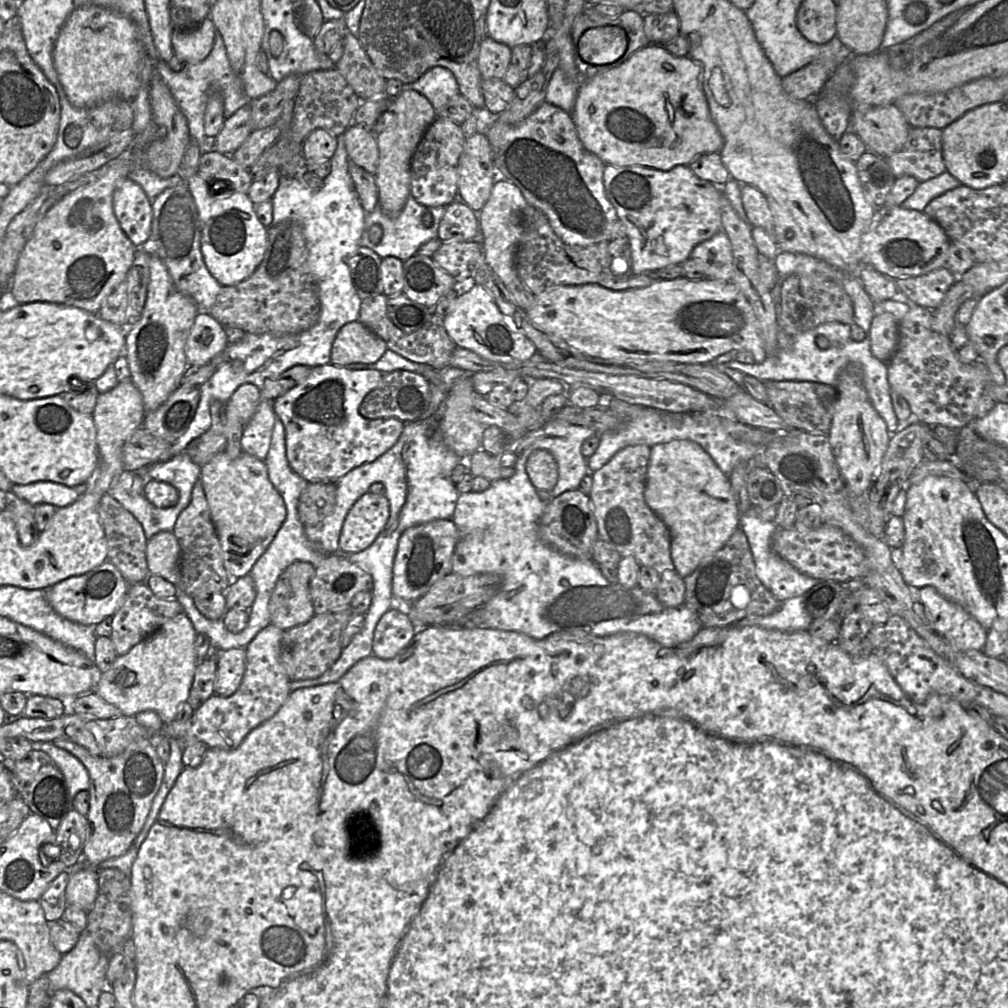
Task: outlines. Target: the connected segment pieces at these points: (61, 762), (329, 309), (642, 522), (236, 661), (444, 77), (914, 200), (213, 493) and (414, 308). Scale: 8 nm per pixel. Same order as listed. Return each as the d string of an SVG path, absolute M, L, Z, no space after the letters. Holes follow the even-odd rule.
M31 742L33 750L43 751L47 755L51 757L51 759L56 763L62 774L64 775L69 795L73 800L76 794L82 790L89 789L89 774L86 767L82 764L82 762L73 756L71 753L63 750L61 748L56 747L52 742Z
M344 133L337 136L337 148L330 159L331 172L319 190L311 190L300 177L280 176L278 188L271 199L271 226L293 219L302 227L309 253L309 267L319 289L321 311L318 322L298 334L245 333L240 341L228 344L221 353L221 364L215 368L211 378L199 386L200 400L194 418L186 432L172 444L172 457L182 450L184 452L192 440L210 428L209 407L212 400L227 403L242 384L254 384L261 390L267 381L277 380L283 372L296 365L315 368L330 364L331 349L337 333L344 325L359 321L360 317L362 299L355 290L348 267L348 258L358 247L369 248L381 258L396 257L405 261L416 255L421 245L438 238L438 227L445 215L446 206L426 207L410 195L402 211L395 217L387 215L379 205L370 213L364 211L349 173L344 138ZM428 212L433 220L429 227L425 227L422 216ZM235 360L243 362L240 373L235 373L232 369Z
M645 445L621 449L591 474L593 483L589 497L599 539L611 545L622 557L632 556L641 566L651 567L661 575L675 567L671 559L670 532L644 499L649 457L650 447Z
M232 648L216 652L217 674L214 694L229 697L239 688L245 672L245 648Z
M436 66L425 72L417 81L404 85L424 95L436 111L440 111L454 96L460 94L453 73L447 68Z
M945 170L936 177L920 182L913 194L901 206L907 209L923 211L933 198L961 184L957 178Z
M225 452L215 455L201 467L200 479L219 538L225 570L231 578L238 579L250 573L284 523L286 519L284 500L270 482L265 462L244 452L235 459L229 458Z
M398 294L387 300L387 314L393 324L405 333L420 329L430 318L433 311L424 305Z

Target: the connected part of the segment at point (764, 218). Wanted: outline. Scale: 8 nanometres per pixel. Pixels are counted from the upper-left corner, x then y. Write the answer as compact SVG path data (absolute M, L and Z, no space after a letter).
M743 184L741 197L743 208L747 216L747 222L752 227L764 229L773 238L773 216L764 194L754 186Z

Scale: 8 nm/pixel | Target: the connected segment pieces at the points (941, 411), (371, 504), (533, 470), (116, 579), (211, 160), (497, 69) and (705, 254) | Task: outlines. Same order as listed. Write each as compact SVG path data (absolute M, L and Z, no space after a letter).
M911 305L909 312L898 321L898 344L887 362L887 379L891 390L908 403L913 419L928 426L943 425L959 430L976 418L979 399L985 393L981 373L973 364L963 364L955 356L950 336L940 334L931 327L932 311Z
M367 492L349 511L339 539L340 553L362 552L376 540L390 517L390 503L385 495Z
M535 450L526 463L527 475L537 490L550 492L559 477L558 464L553 455L546 450Z
M105 561L85 574L69 577L53 586L40 590L45 591L48 603L60 616L82 625L94 627L106 617L112 617L115 614L125 598L128 585L119 570L109 561Z
M217 151L201 153L198 173L210 184L211 192L213 192L212 185L219 184L226 187L220 193L235 190L247 194L252 183L248 168L236 162L231 154L223 154Z
M486 36L481 44L478 57L478 68L482 79L503 80L511 65L512 49Z
M723 230L696 245L690 258L704 266L707 279L730 281L733 271L732 245Z

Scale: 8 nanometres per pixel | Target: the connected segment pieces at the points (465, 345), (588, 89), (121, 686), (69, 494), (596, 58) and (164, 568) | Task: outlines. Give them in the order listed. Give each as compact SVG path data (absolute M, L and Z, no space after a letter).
M474 284L457 297L450 312L444 316L444 327L456 347L470 350L489 361L526 361L537 352L529 338L512 328L512 323L501 313L492 294L480 284Z
M649 44L618 67L585 79L578 90L571 116L584 147L606 165L639 165L669 171L676 166L688 166L703 154L719 152L724 143L710 115L702 89L700 66L689 56L675 56L658 44Z
M184 613L176 615L128 652L118 655L110 669L101 674L95 692L118 707L121 715L153 710L164 724L171 723L180 705L188 700L199 662L194 649L196 635L190 619Z
M39 481L26 485L13 485L11 491L33 506L51 504L56 508L62 508L78 499L85 491L85 484L68 487L55 482Z
M602 26L585 31L578 42L578 53L591 65L607 65L619 60L626 52L628 38L619 26Z
M161 531L147 540L146 562L150 575L161 576L177 586L180 581L180 547L170 531Z

